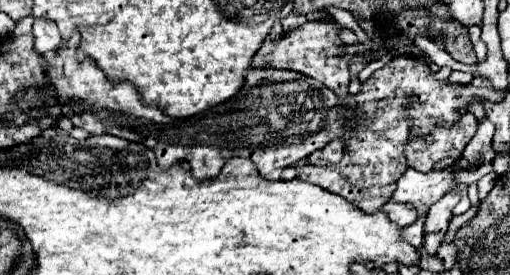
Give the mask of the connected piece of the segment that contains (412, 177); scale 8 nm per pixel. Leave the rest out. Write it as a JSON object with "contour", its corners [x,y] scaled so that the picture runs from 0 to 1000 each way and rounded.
{"contour":[[[902,578],[898,593],[867,615],[867,622],[843,622],[843,629],[824,629],[812,622],[808,607],[796,615],[796,629],[776,658],[776,687],[765,709],[765,731],[808,745],[820,775],[820,789],[835,782],[843,745],[851,745],[882,680],[890,680],[890,651],[882,636],[886,615],[914,607],[929,615],[929,600],[914,593]]]}

